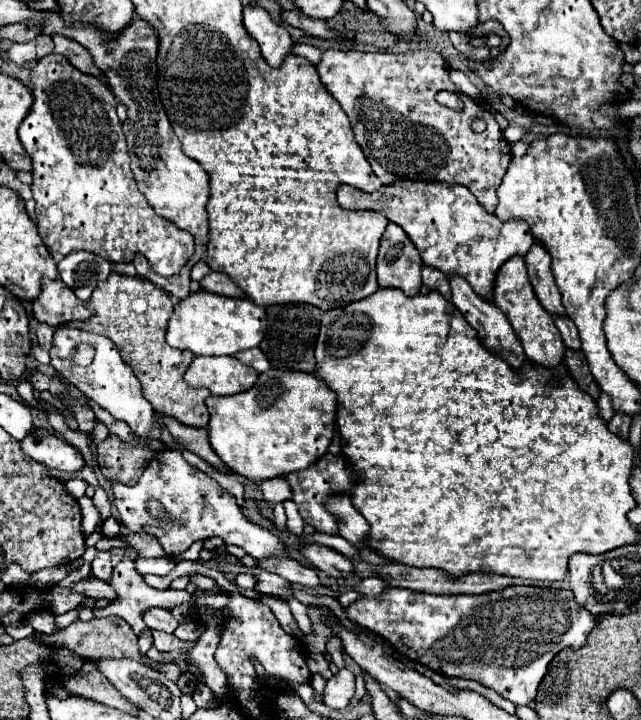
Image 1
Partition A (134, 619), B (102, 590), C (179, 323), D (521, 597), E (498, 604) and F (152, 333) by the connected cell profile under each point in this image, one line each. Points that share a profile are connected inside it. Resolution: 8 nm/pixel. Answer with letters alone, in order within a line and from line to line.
A
B
C
D E
F

